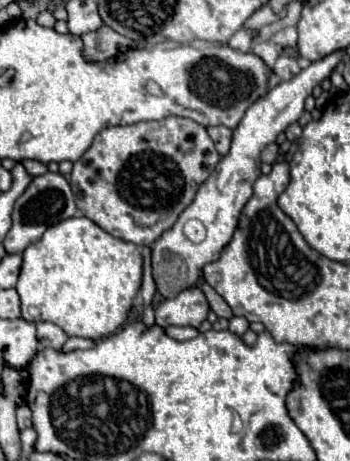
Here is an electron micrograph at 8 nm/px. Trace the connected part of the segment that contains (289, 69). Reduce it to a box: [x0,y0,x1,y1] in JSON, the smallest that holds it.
[274,55,300,81]

